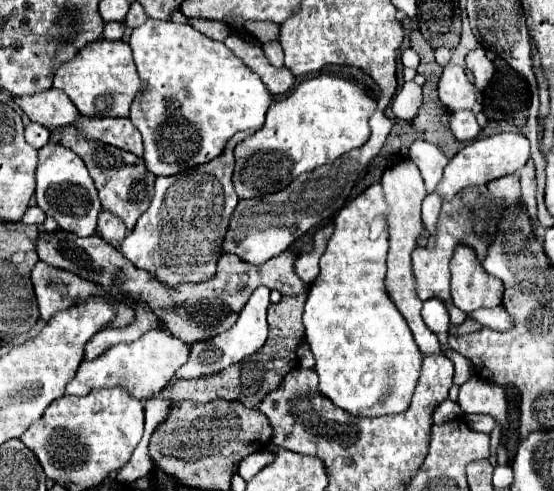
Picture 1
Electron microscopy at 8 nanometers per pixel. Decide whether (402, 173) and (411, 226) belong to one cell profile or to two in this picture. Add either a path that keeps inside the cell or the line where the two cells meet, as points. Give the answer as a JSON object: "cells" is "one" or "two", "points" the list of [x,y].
{"cells":"one","points":[[402,200]]}

